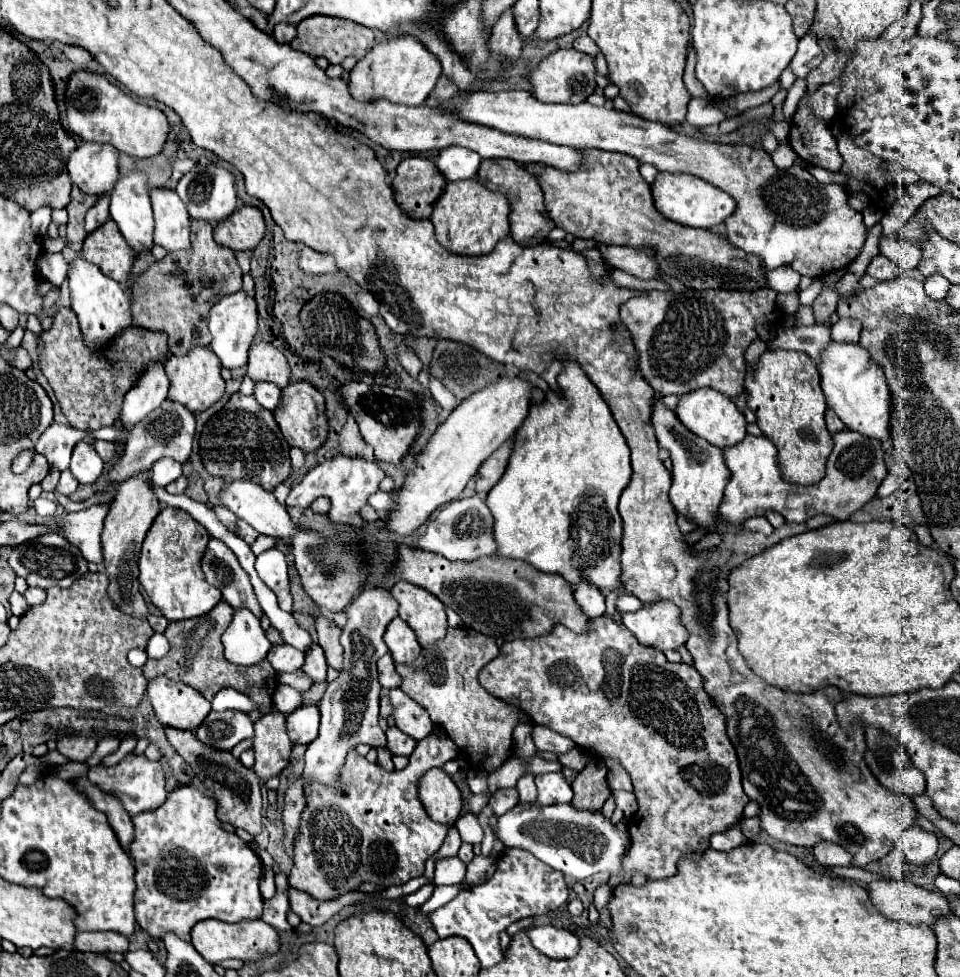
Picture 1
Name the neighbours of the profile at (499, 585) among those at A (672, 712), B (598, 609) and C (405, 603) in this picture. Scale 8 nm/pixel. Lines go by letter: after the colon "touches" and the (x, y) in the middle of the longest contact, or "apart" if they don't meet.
A: touches (549, 631)
B: touches (579, 606)
C: touches (425, 589)

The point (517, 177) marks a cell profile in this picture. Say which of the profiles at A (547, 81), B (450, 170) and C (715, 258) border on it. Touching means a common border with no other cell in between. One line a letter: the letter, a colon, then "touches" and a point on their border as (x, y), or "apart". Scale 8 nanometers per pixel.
A: apart
B: touches (479, 168)
C: touches (541, 191)

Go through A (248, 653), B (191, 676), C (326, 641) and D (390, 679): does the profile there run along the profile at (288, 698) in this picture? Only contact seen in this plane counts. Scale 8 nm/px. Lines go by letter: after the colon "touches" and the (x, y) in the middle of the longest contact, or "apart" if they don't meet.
A: apart
B: touches (273, 696)
C: apart
D: apart

